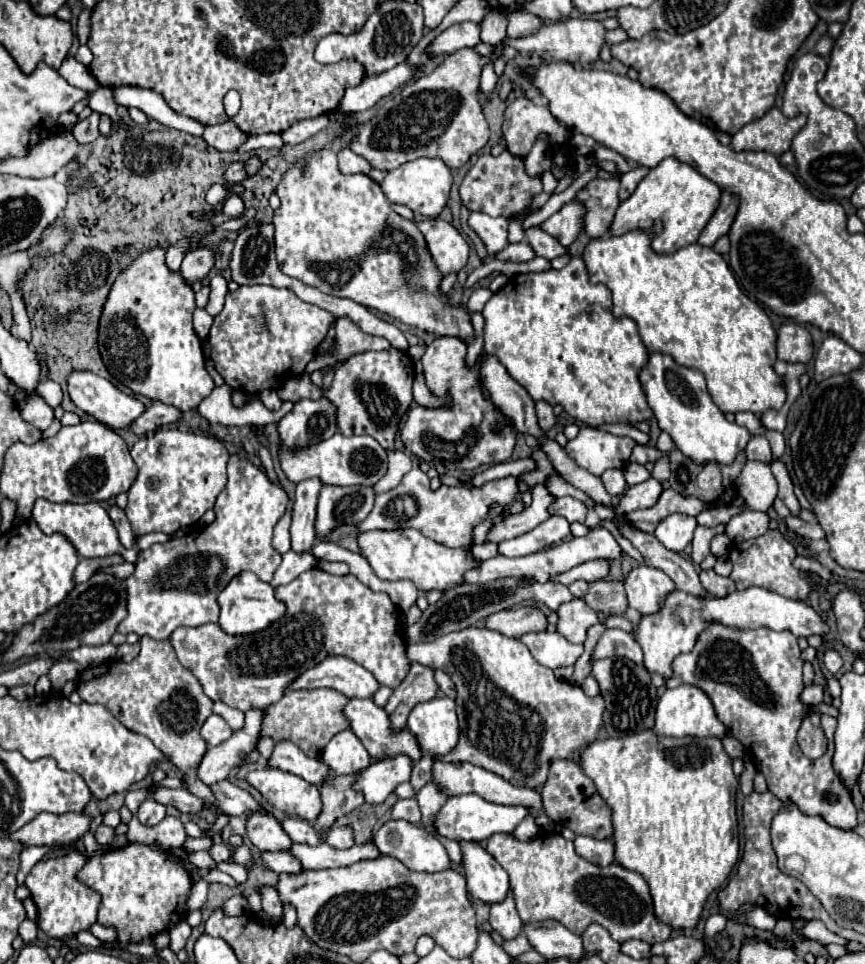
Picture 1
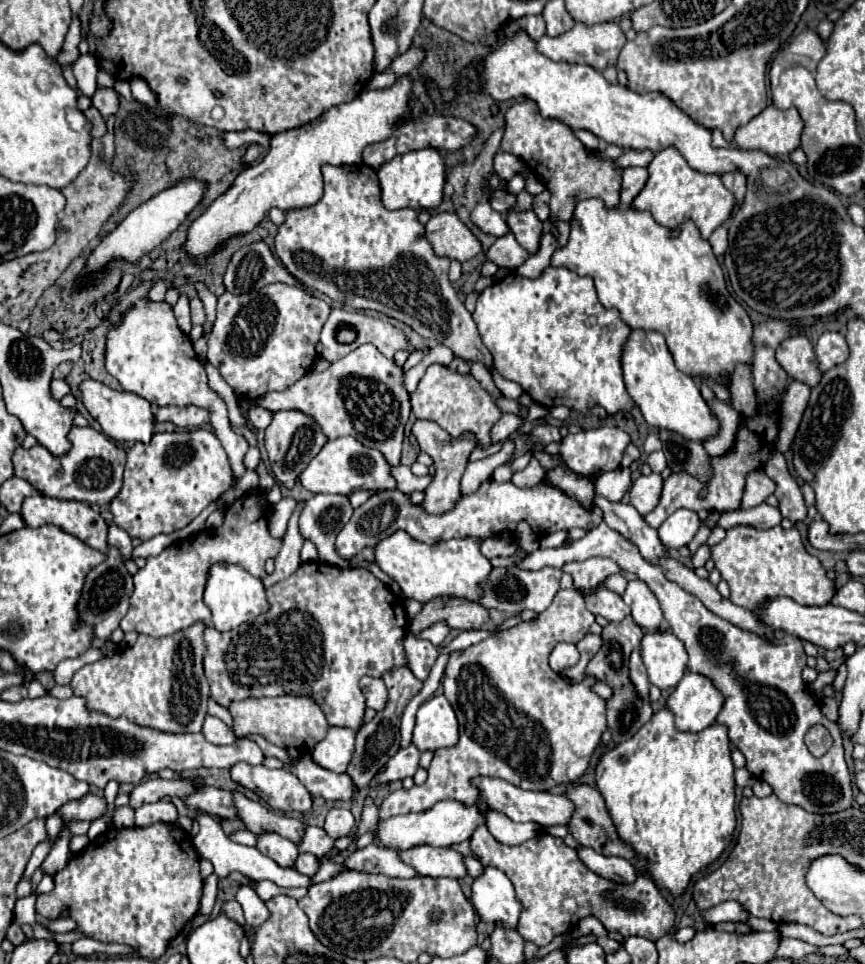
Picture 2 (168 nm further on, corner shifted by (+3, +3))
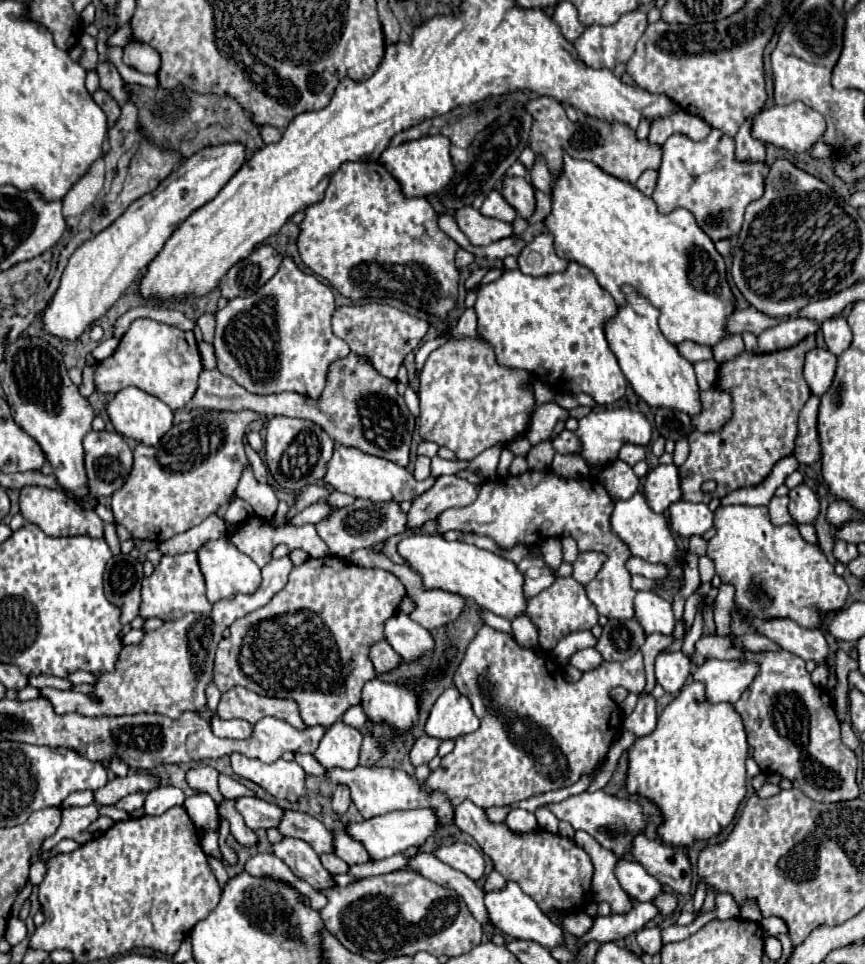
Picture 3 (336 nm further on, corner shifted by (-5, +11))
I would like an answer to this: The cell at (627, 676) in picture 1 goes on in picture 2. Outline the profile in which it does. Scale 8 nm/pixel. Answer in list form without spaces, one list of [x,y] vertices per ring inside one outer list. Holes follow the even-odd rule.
[[[628,616],[624,622],[620,622],[620,624],[616,624],[616,622],[614,622],[614,624],[608,624],[608,626],[604,628],[604,632],[602,632],[604,644],[602,644],[600,652],[598,652],[598,654],[590,660],[590,664],[586,666],[586,674],[588,674],[588,676],[594,676],[596,680],[606,682],[606,684],[612,688],[612,698],[608,700],[608,730],[610,730],[610,734],[612,734],[612,742],[614,742],[614,744],[632,738],[632,736],[652,718],[650,700],[644,700],[644,698],[638,696],[638,692],[636,692],[636,688],[634,688],[634,684],[632,684],[632,680],[630,680],[630,672],[628,672],[628,656],[630,656],[630,652],[636,648],[634,638],[630,638],[630,634],[634,634],[636,630],[642,630],[642,628],[636,628],[636,626],[632,624],[632,618],[630,618],[630,616]]]

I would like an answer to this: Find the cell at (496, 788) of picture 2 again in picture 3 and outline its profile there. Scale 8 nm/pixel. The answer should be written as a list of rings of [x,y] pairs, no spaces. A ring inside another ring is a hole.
[[[604,790],[598,792],[582,792],[576,796],[570,796],[568,800],[560,804],[548,804],[558,820],[566,820],[572,824],[574,830],[584,830],[588,832],[602,848],[614,852],[618,858],[624,858],[632,850],[632,840],[644,832],[646,828],[646,814],[638,802],[610,796]]]

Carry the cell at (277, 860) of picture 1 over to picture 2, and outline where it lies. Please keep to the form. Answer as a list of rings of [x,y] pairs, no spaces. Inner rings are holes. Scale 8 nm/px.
[[[298,854],[298,858],[294,860],[292,868],[298,870],[300,874],[312,876],[312,874],[318,870],[318,860],[316,860],[316,856],[312,856],[312,854]]]

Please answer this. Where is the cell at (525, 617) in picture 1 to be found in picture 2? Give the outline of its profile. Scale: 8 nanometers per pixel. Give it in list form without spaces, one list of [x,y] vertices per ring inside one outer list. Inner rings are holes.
[[[438,598],[430,600],[424,604],[422,612],[410,620],[410,632],[416,634],[436,620],[446,620],[450,628],[458,630],[480,630],[482,624],[490,620],[490,614],[484,606],[468,602],[468,600],[448,600],[448,598]]]

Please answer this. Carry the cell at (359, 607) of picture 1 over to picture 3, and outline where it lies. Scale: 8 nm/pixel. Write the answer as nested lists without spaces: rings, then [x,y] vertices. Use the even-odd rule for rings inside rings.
[[[326,556],[326,558],[320,558],[320,560],[314,560],[314,558],[308,558],[302,566],[296,566],[292,568],[290,572],[290,578],[288,578],[288,584],[272,598],[270,604],[266,604],[264,608],[260,610],[254,610],[250,614],[246,614],[244,618],[238,618],[232,626],[230,626],[230,638],[222,638],[220,644],[218,644],[218,650],[216,650],[216,660],[214,660],[214,684],[218,686],[220,692],[226,692],[234,686],[244,686],[260,696],[268,696],[268,698],[284,698],[284,700],[294,700],[298,706],[300,706],[300,716],[304,720],[306,726],[314,726],[314,724],[322,724],[322,726],[332,726],[336,720],[340,720],[340,716],[354,704],[360,704],[360,692],[362,692],[362,686],[364,682],[372,680],[376,676],[374,668],[372,668],[372,662],[368,660],[368,648],[382,640],[384,638],[384,632],[382,632],[382,626],[384,622],[396,614],[396,606],[400,604],[400,600],[406,596],[406,590],[402,586],[402,582],[388,570],[382,570],[382,568],[362,568],[362,566],[356,566],[348,560],[340,560],[338,556]]]

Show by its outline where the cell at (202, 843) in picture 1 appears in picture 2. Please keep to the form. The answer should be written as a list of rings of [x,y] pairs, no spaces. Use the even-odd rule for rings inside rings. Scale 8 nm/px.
[[[238,830],[238,832],[230,834],[230,838],[234,842],[238,842],[238,844],[246,844],[246,846],[254,846],[256,844],[256,836],[252,832],[248,832],[248,830]]]

